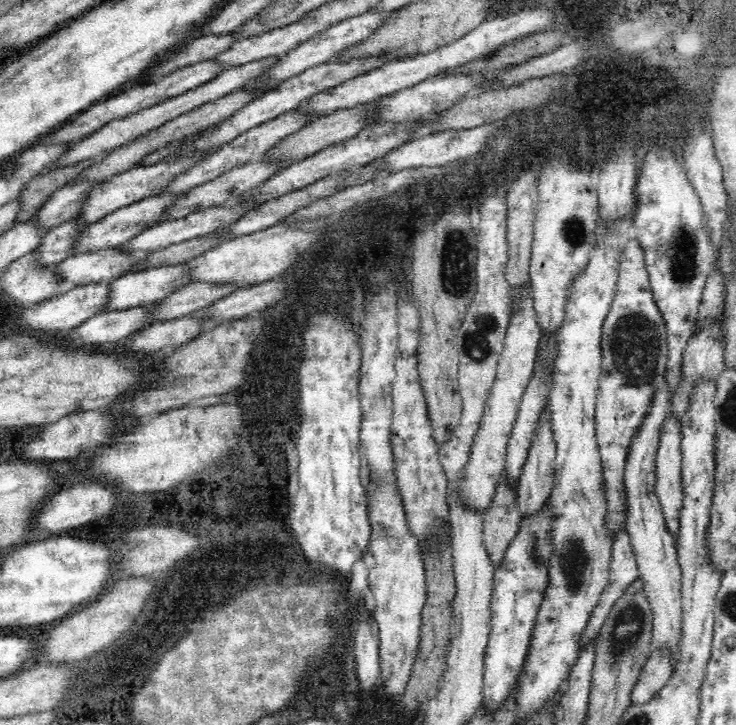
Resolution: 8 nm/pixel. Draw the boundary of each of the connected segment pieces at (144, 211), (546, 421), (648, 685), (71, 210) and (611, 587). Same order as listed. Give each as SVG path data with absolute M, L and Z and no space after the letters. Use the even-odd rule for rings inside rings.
M164 194L146 197L138 202L119 208L112 212L112 214L107 214L104 218L92 224L86 225L84 230L76 237L73 252L75 252L76 255L86 254L86 252L96 252L96 250L104 250L106 248L114 248L123 245L124 242L128 242L128 240L144 232L147 228L152 228L162 222L161 218L165 215L167 208L180 195L181 194ZM158 219L160 219L160 222L157 222Z
M549 402L544 406L544 412L540 416L540 420L536 422L536 430L534 430L534 439L530 448L529 456L526 458L526 464L517 490L517 505L520 517L532 517L539 510L544 508L549 496L551 495L555 481L555 459L556 459L556 442L554 441L554 433L550 420L551 410Z
M665 650L653 652L632 689L631 704L636 706L650 702L655 694L668 684L673 670L669 650L668 652Z
M86 180L74 185L64 185L55 190L29 222L37 222L41 228L51 229L78 218L87 199L87 192L96 180Z
M620 529L613 540L612 545L612 560L609 568L609 582L607 587L602 592L600 602L596 605L592 612L592 616L590 616L590 620L588 622L588 626L586 626L586 630L584 634L582 634L582 638L580 640L580 648L578 648L578 652L581 651L581 648L584 645L587 645L591 640L594 640L598 637L603 624L606 622L610 611L614 608L615 603L624 596L626 593L626 587L629 587L630 584L634 582L639 577L639 570L637 567L637 558L634 554L630 537L628 531L626 529Z

